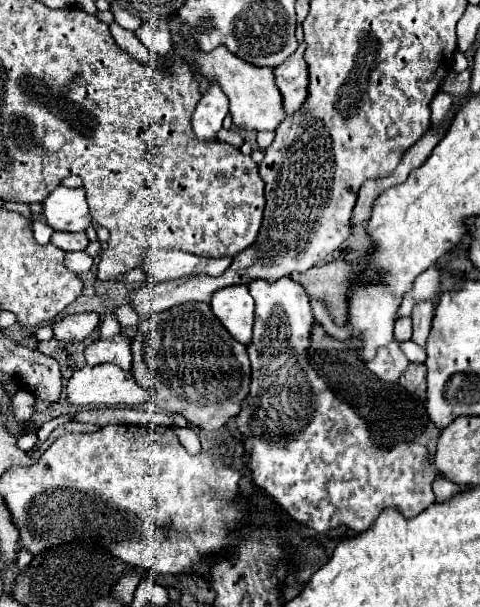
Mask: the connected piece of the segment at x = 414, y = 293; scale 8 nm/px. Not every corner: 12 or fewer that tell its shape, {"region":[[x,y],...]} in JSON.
{"region":[[429,267],[403,295],[399,317],[409,317],[415,303],[433,299],[439,269]]}

